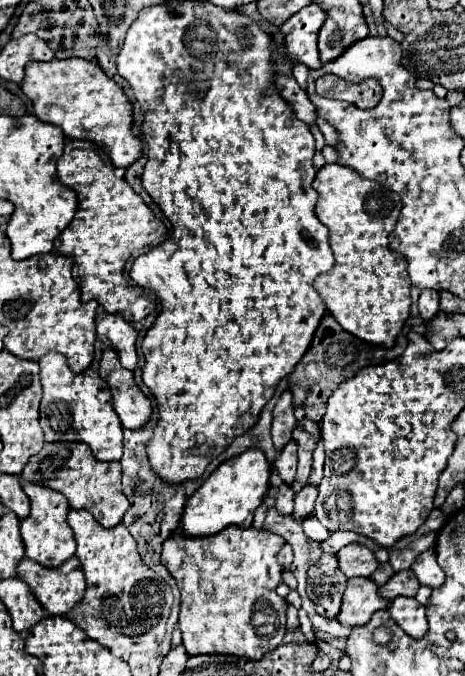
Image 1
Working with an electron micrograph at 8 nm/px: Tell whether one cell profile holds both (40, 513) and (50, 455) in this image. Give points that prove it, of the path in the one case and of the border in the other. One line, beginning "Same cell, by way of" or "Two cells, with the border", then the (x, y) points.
Two cells, with the border (20, 478), (59, 491), (59, 493), (62, 493), (67, 498), (70, 509)

